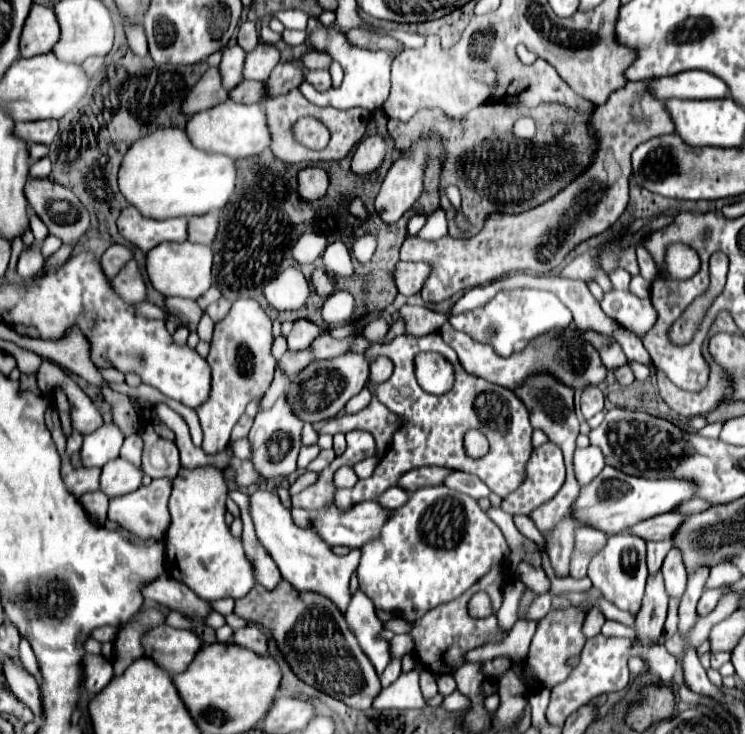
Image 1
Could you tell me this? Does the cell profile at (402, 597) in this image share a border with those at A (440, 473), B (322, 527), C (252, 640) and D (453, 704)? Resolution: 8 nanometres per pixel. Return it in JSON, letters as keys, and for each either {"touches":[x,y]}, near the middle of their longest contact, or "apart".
{"A":{"touches":[427,486]},"B":{"touches":[379,533]},"C":"apart","D":"apart"}

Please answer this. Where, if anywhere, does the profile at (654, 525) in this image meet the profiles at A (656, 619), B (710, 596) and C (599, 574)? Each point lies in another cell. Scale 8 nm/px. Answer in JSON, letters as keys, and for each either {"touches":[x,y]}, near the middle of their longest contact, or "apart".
{"A":"apart","B":"apart","C":{"touches":[637,535]}}

